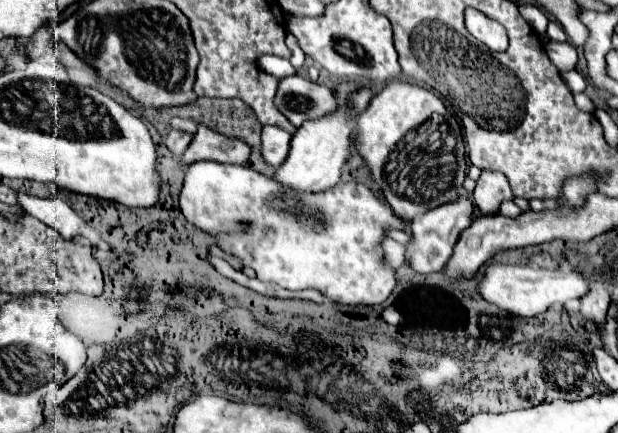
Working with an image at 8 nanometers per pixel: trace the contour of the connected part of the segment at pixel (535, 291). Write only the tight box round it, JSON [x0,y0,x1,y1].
[476,262,588,318]

